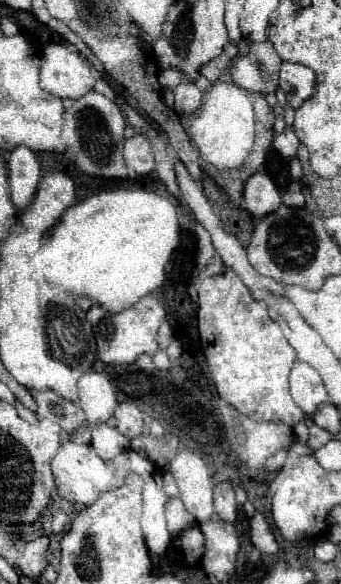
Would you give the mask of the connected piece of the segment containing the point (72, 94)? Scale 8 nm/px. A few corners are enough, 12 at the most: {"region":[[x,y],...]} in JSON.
{"region":[[48,45],[40,87],[78,99],[96,85],[90,63]]}

